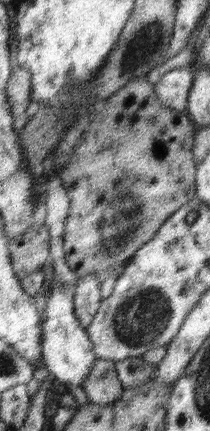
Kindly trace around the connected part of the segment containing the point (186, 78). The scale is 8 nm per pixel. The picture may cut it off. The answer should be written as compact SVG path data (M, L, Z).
M179 67L166 72L154 84L157 100L167 108L183 111L188 103L189 91L193 85L194 68Z

